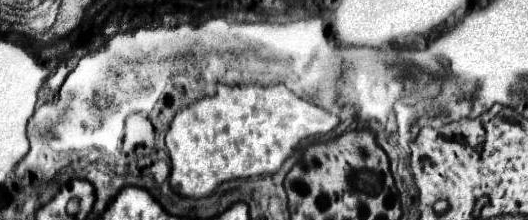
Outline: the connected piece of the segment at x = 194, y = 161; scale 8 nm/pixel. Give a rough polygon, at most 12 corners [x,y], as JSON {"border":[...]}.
{"border":[[284,85],[220,87],[176,113],[170,185],[206,197],[276,173],[338,125]]}

